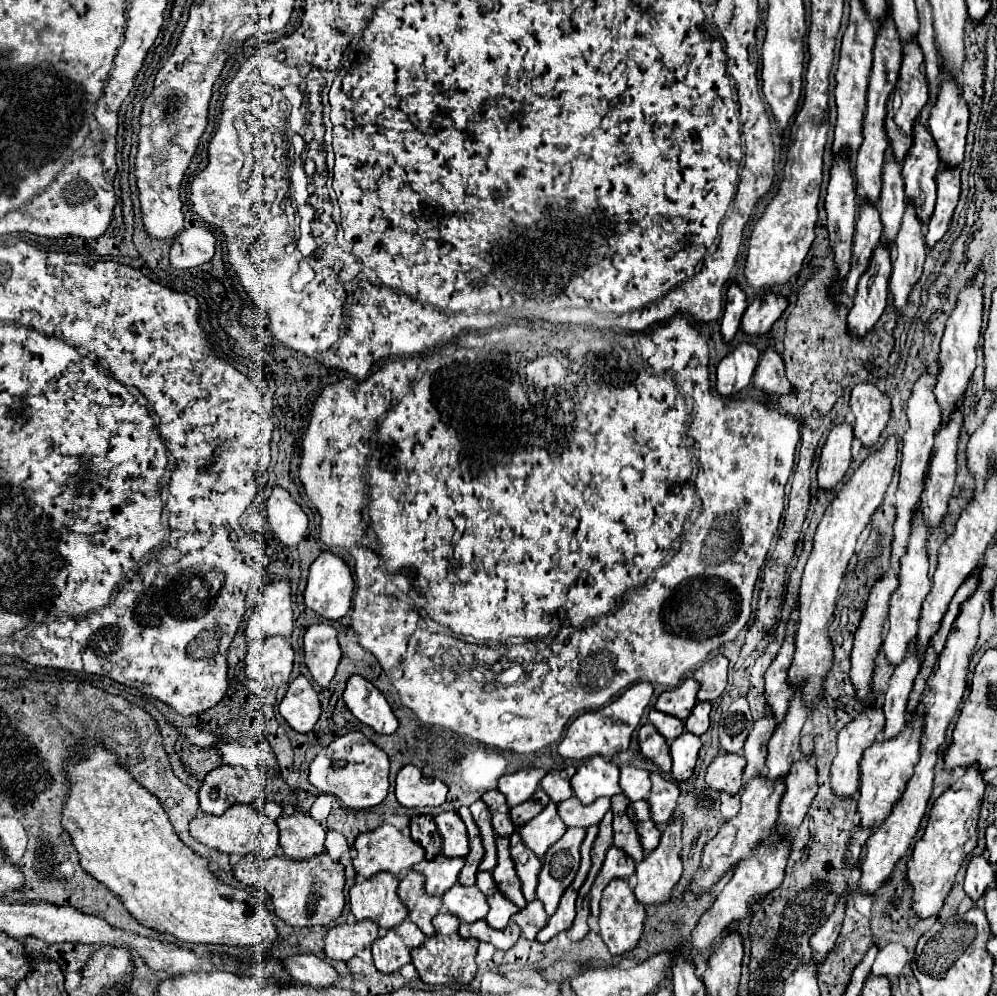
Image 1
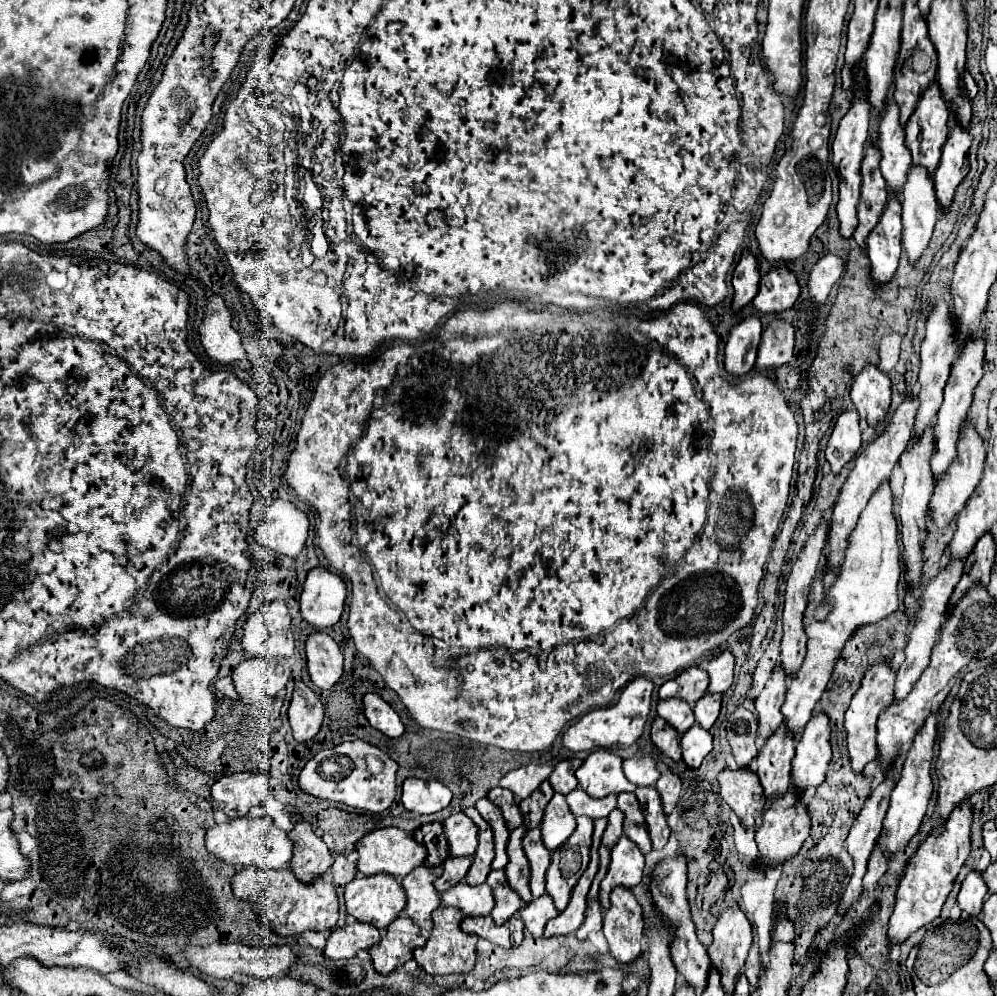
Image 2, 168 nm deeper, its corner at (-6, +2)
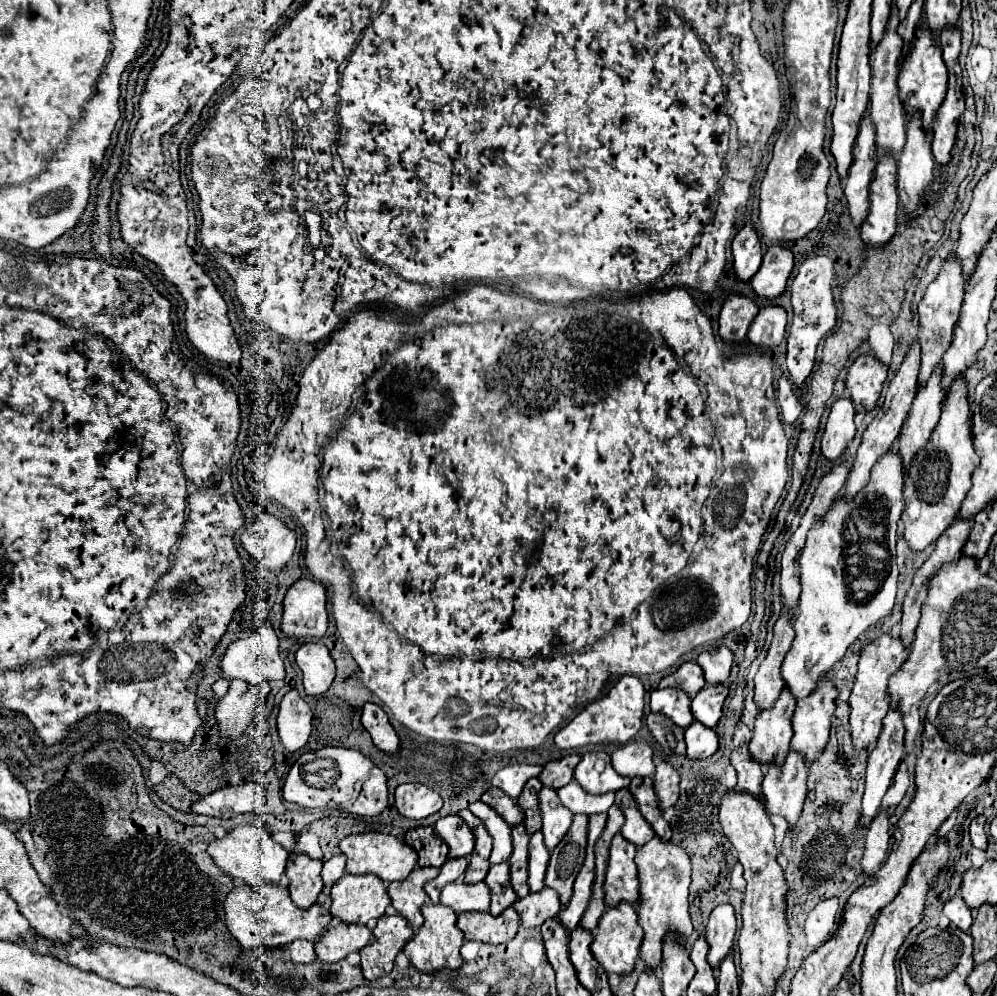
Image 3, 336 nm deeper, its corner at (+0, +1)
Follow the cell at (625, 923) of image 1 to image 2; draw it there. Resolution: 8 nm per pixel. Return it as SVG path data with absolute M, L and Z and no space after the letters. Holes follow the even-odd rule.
M616 887L610 893L610 909L604 915L604 935L610 953L620 963L634 961L642 951L642 905L628 887Z

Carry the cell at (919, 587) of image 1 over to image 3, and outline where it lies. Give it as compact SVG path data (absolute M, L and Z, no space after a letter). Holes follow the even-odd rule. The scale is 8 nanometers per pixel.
M942 360L934 366L930 378L918 386L918 394L912 402L912 408L908 412L908 418L900 430L898 436L898 454L902 456L904 466L912 462L912 454L928 442L932 428L940 420L940 408L944 402L944 386L942 386Z

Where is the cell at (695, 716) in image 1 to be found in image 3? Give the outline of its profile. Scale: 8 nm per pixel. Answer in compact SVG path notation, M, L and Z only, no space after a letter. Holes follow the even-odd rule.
M716 684L716 686L704 686L694 698L692 698L692 714L698 722L704 726L716 726L722 716L722 704L728 696L728 686Z

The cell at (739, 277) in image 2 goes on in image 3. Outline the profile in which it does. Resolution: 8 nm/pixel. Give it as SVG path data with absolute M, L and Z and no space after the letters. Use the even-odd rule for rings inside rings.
M748 220L732 242L734 268L738 280L750 280L762 262L762 244L754 224Z

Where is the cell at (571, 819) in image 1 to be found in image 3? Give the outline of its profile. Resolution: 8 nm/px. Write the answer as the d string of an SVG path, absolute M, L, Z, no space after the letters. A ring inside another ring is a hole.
M576 780L562 786L558 790L558 796L560 796L562 804L568 806L574 814L586 814L586 816L598 814L598 812L608 812L608 808L614 804L614 792L594 796L594 794L584 792Z

